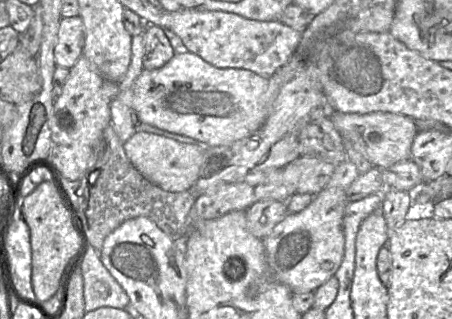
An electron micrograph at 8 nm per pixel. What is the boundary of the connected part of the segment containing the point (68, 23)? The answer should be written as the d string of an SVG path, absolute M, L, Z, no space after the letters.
M80 16L62 18L54 47L56 66L72 68L82 55L85 28Z

